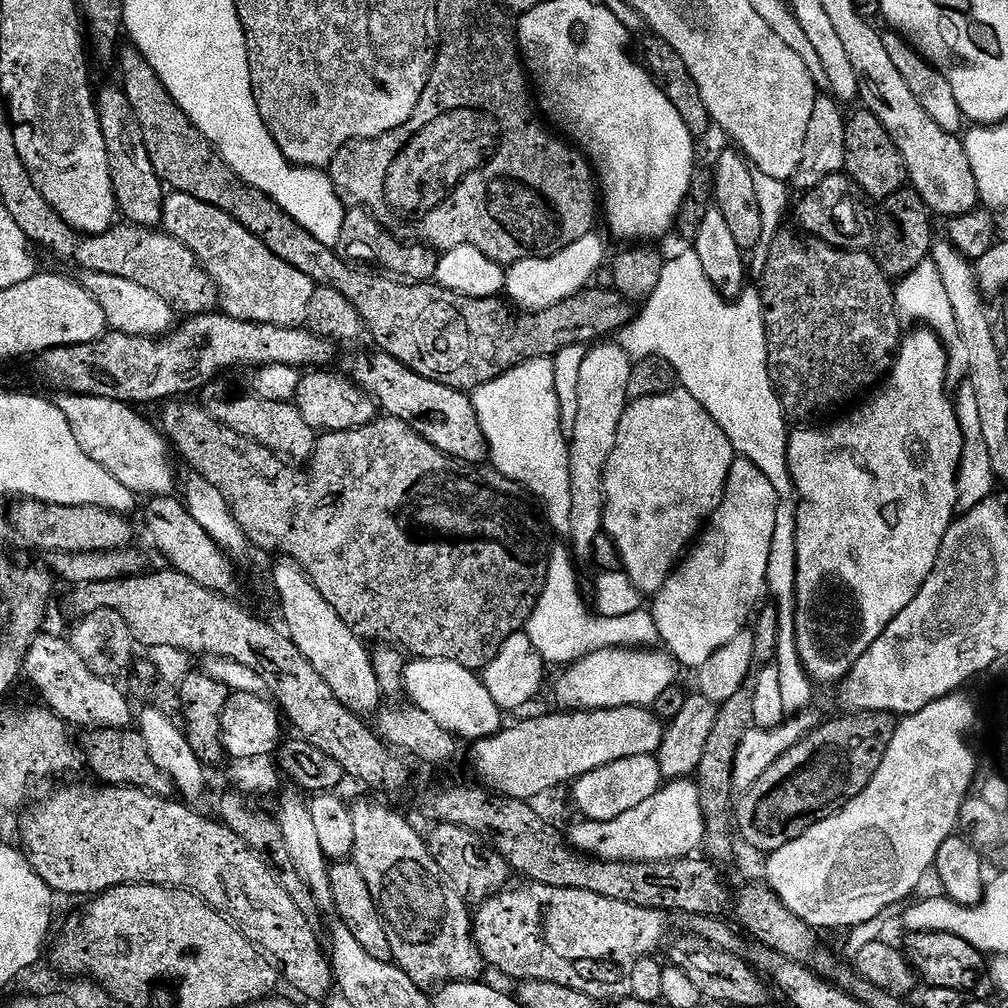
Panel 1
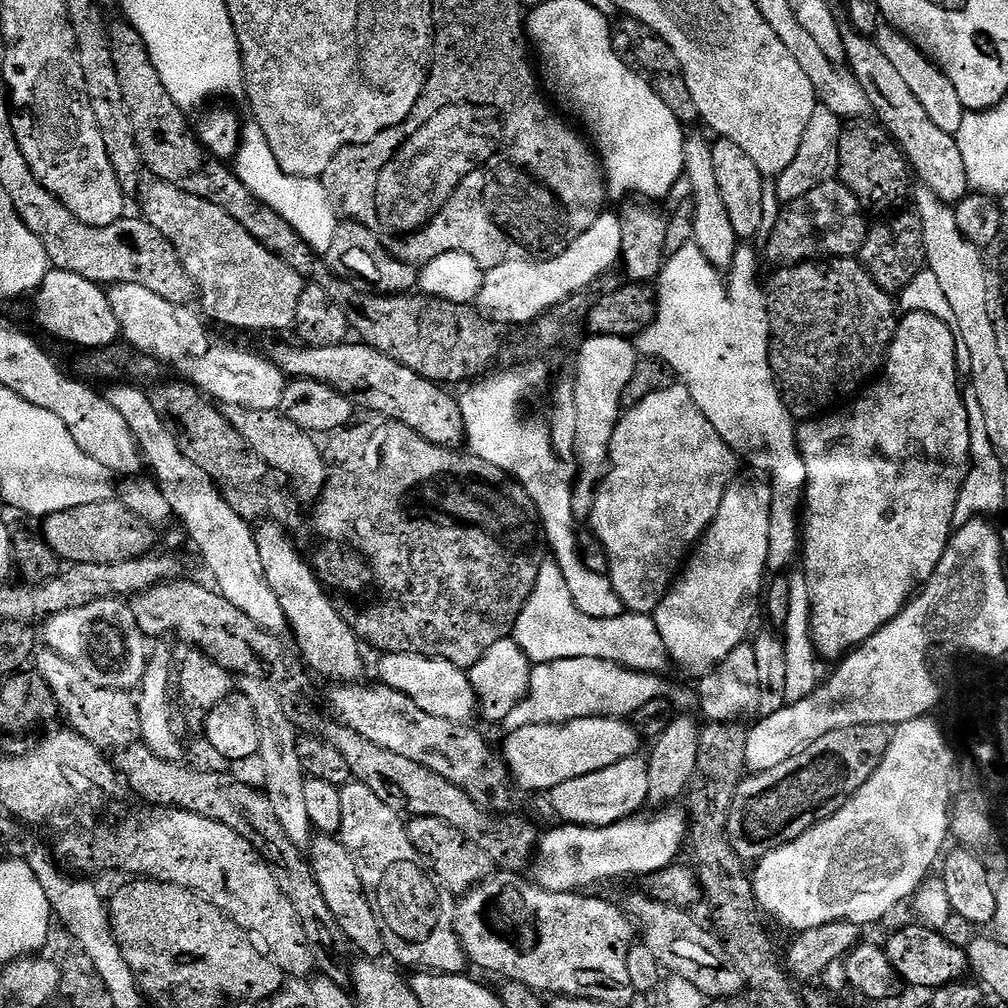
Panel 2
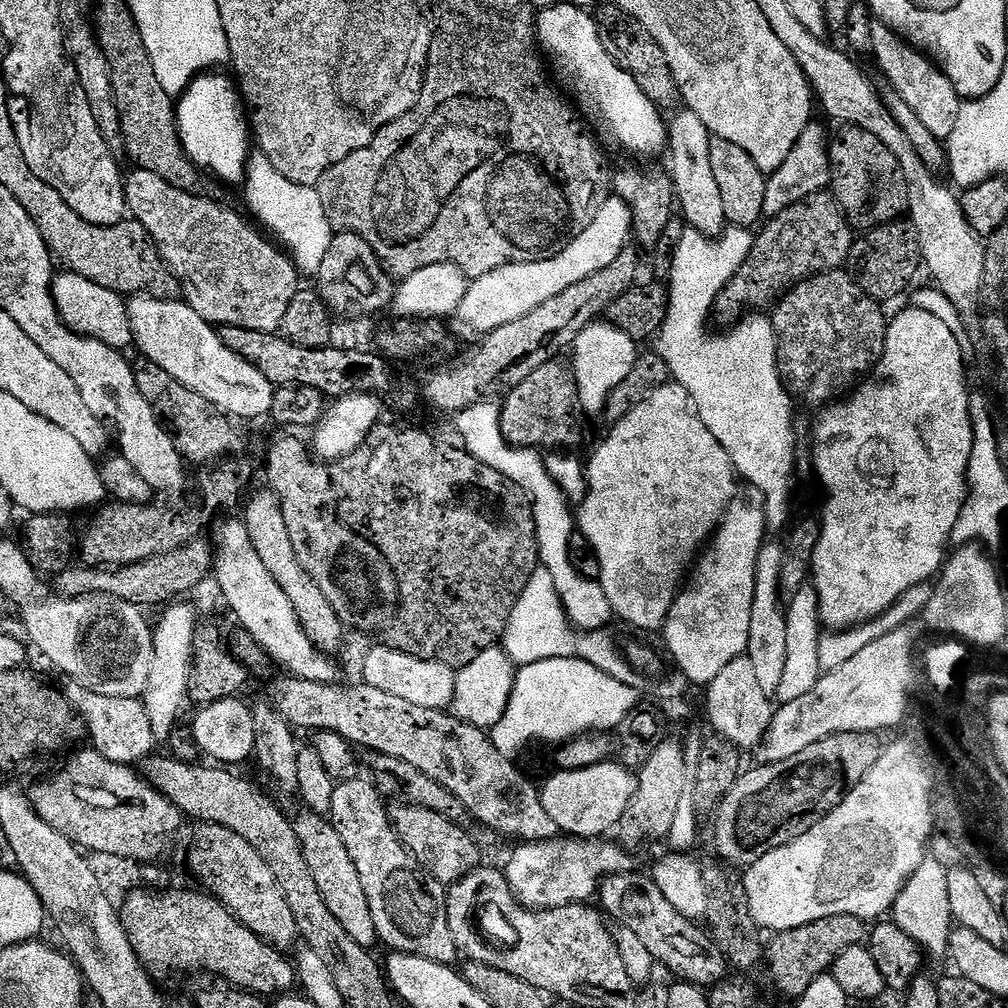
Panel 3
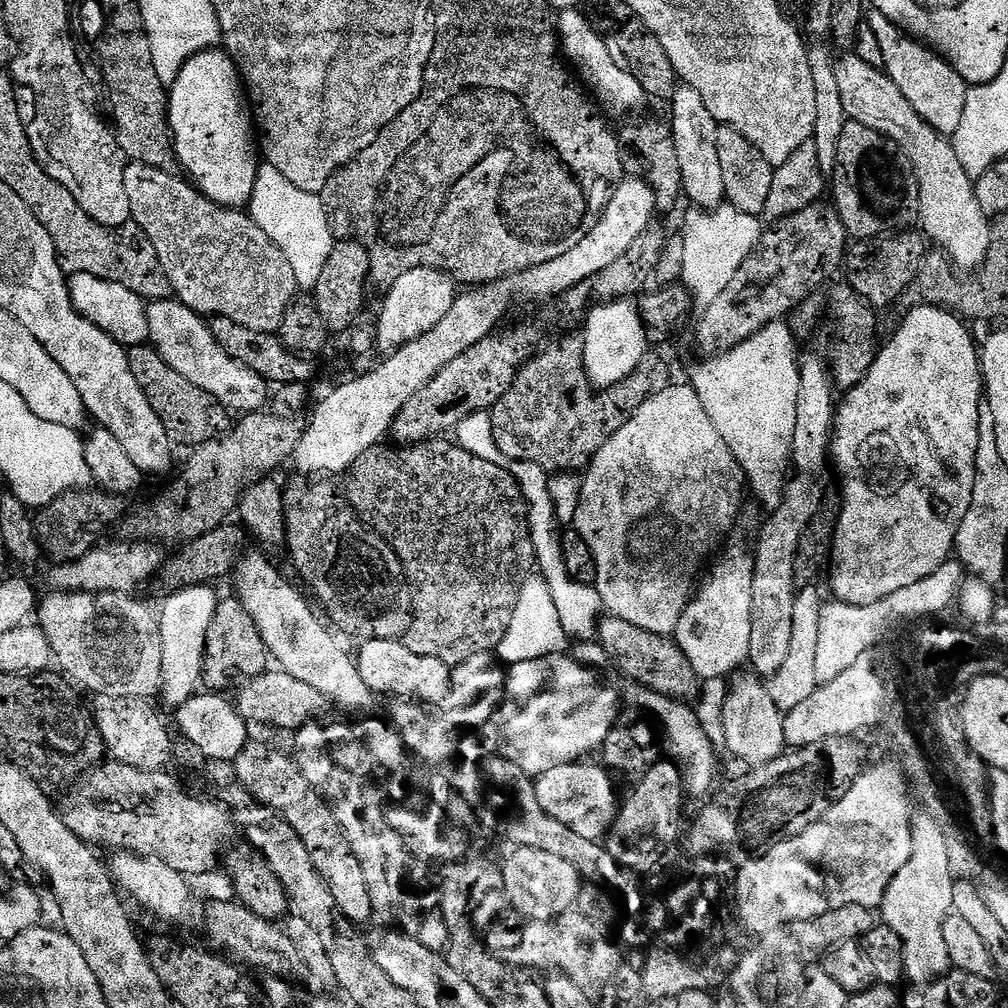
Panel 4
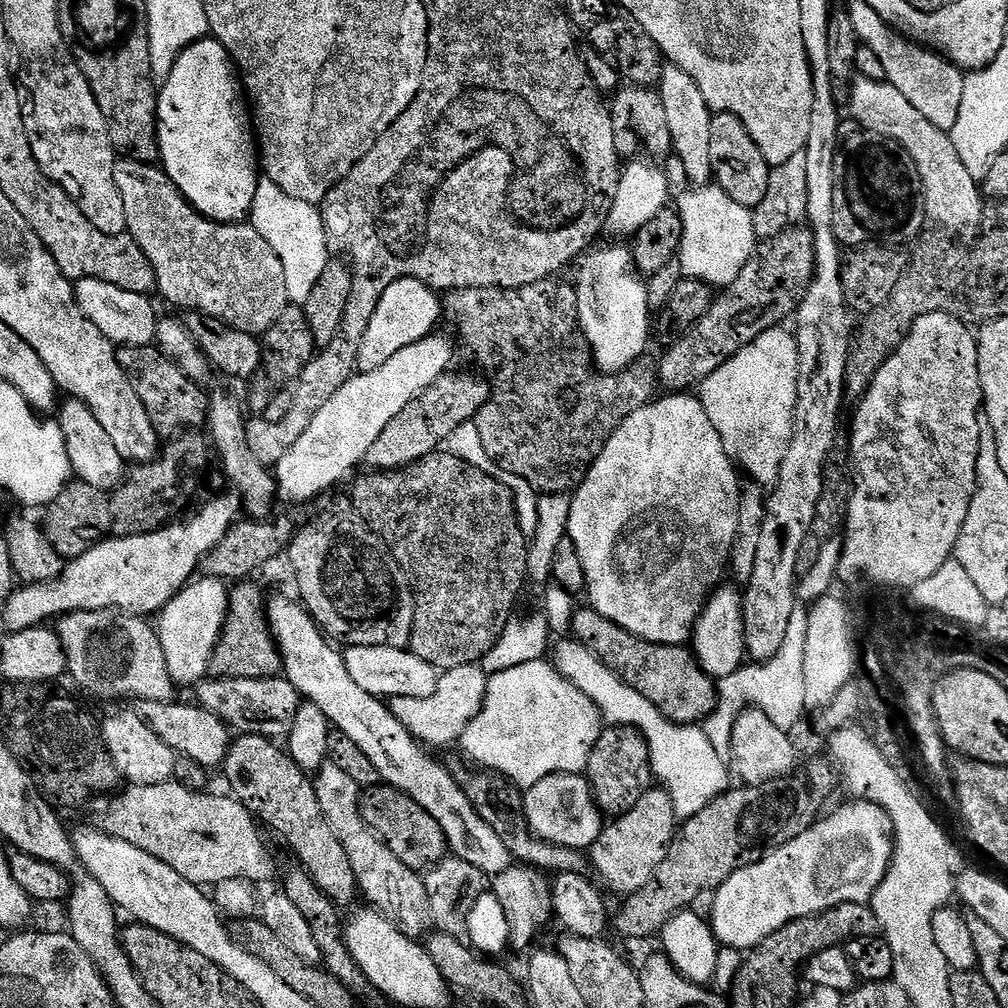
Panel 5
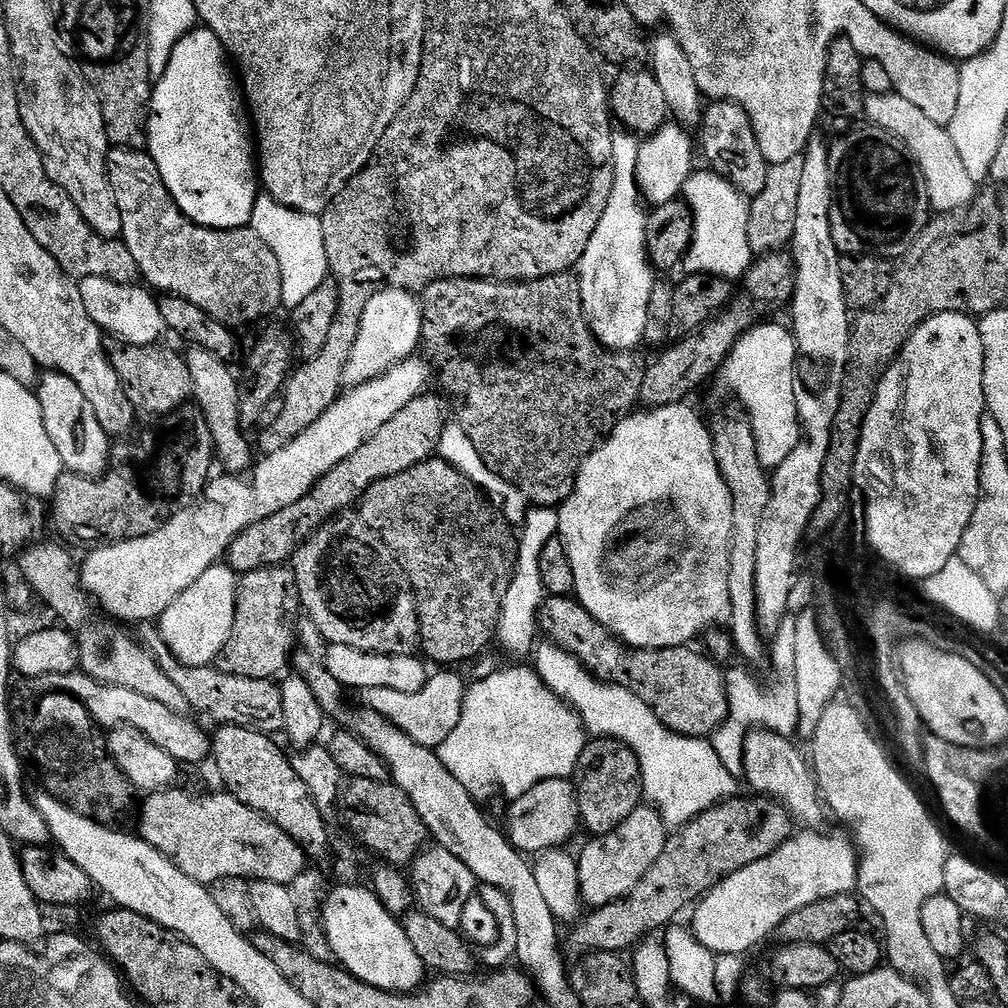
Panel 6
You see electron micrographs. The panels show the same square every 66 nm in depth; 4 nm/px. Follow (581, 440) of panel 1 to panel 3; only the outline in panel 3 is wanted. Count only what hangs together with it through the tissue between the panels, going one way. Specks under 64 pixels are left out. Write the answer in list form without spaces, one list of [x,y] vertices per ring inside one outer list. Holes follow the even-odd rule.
[[[610,322],[594,323],[578,334],[570,367],[576,373],[576,398],[583,411],[585,408],[590,415],[596,416],[607,409],[610,394],[619,384],[626,382],[626,374],[630,374],[634,366],[638,355],[636,348],[637,341],[631,340]]]

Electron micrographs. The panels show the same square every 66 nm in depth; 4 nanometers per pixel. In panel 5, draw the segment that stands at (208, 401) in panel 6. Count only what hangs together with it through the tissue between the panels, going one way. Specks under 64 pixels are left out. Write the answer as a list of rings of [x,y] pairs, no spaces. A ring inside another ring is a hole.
[[[213,391],[208,402],[206,428],[210,433],[215,455],[217,452],[221,462],[224,463],[225,474],[232,480],[240,480],[238,495],[242,501],[243,511],[253,520],[269,519],[274,512],[272,507],[278,504],[276,477],[265,465],[258,462],[258,458],[254,458],[246,442],[246,412],[241,401],[239,404],[234,397],[227,396],[224,392]]]

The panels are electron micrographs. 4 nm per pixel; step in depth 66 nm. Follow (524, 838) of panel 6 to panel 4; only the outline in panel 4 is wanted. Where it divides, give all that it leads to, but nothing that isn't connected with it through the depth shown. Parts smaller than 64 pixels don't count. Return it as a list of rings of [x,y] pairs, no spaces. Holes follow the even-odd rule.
[[[588,763],[554,766],[541,776],[535,777],[534,783],[538,806],[550,818],[554,818],[554,822],[562,822],[562,826],[566,826],[581,838],[600,842],[607,837],[612,823],[616,820],[618,799],[616,800],[616,788],[612,785],[613,777],[608,769],[599,763]]]

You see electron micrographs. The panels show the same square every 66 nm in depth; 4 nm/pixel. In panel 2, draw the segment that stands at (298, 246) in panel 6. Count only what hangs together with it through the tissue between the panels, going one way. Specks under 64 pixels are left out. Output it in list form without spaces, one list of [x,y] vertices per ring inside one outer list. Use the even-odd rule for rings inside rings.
[[[255,122],[245,123],[240,129],[240,149],[234,157],[234,171],[250,193],[280,214],[313,251],[319,254],[328,253],[330,242],[334,242],[338,223],[338,213],[332,207],[332,199],[326,194],[319,179],[311,180],[286,174],[282,166],[278,166],[274,154],[270,154],[270,142],[266,142],[266,134],[262,134]]]

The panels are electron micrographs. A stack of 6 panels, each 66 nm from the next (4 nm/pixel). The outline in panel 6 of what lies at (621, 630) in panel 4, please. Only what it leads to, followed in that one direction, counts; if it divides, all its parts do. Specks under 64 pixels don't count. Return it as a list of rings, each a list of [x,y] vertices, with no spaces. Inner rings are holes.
[[[567,596],[545,599],[542,628],[595,676],[640,695],[656,712],[657,718],[674,732],[708,738],[728,716],[725,669],[712,656],[703,651],[695,652],[695,647],[631,649],[607,631],[598,618],[581,606],[579,600]]]

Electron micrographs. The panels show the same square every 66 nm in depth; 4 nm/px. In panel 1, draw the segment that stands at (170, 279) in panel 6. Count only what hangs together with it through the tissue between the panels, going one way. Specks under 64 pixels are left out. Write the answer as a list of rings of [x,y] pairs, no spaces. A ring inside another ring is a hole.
[[[172,192],[165,195],[163,204],[163,229],[170,236],[178,238],[198,258],[205,272],[216,281],[217,301],[225,315],[239,320],[253,320],[259,324],[277,324],[294,328],[305,323],[304,311],[310,302],[310,294],[314,294],[317,285],[312,282],[301,270],[276,257],[250,231],[239,225],[238,222],[198,198],[191,198],[190,194]]]

